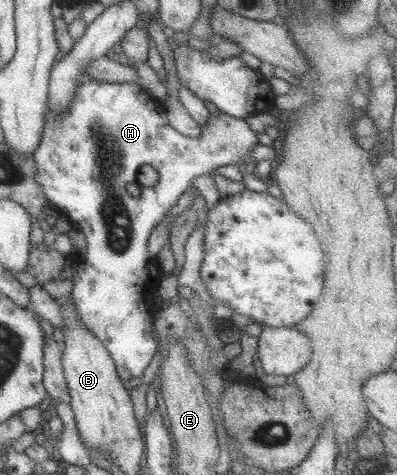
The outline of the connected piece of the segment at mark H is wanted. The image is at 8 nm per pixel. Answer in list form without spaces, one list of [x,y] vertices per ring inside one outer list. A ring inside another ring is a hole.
[[[89,80],[75,88],[67,110],[63,110],[61,115],[55,117],[51,110],[47,112],[41,141],[32,155],[36,169],[34,182],[46,201],[64,212],[73,227],[85,236],[83,262],[68,268],[68,276],[73,280],[70,302],[75,306],[85,328],[108,350],[119,380],[128,382],[130,378],[142,376],[156,347],[152,336],[152,320],[161,274],[155,259],[146,250],[149,232],[192,186],[196,176],[212,174],[214,169],[221,166],[241,163],[258,141],[255,132],[250,130],[243,119],[221,112],[210,114],[208,124],[201,127],[202,135],[199,138],[191,139],[178,134],[167,123],[162,103],[137,82]],[[141,166],[151,166],[157,172],[157,183],[139,187],[140,194],[134,198],[127,194],[125,187],[135,183]]]

